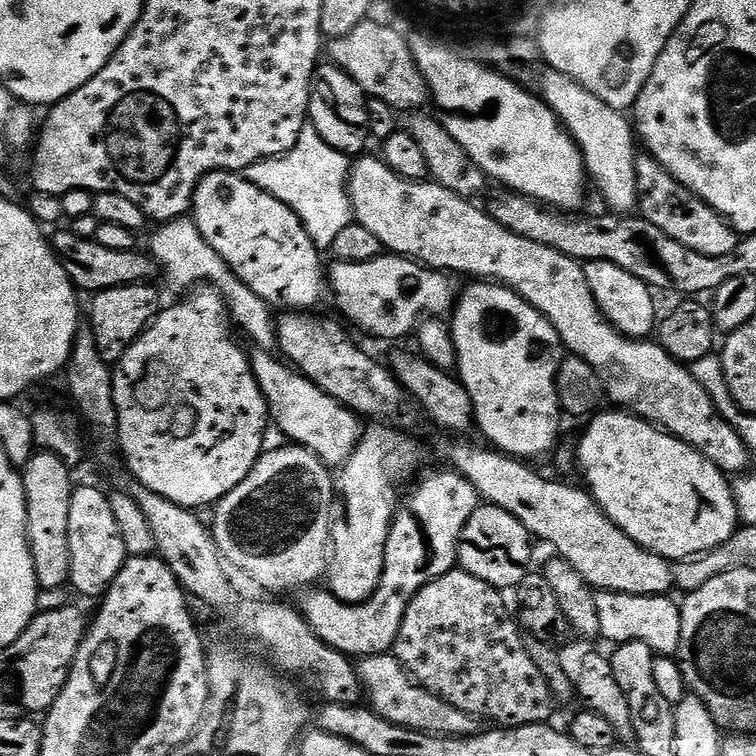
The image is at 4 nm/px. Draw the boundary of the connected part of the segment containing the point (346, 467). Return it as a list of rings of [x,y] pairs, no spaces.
[[[379,422],[365,427],[356,442],[356,449],[351,458],[344,463],[338,472],[338,515],[332,522],[332,538],[330,541],[330,559],[326,573],[327,587],[331,595],[336,596],[341,605],[362,604],[369,600],[380,584],[380,576],[384,573],[384,547],[392,529],[392,521],[396,519],[400,496],[396,491],[411,478],[420,464],[424,452],[418,441],[404,430],[397,430]]]

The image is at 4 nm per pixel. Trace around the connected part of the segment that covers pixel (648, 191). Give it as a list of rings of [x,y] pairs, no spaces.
[[[637,155],[636,189],[640,195],[639,215],[658,226],[658,230],[662,230],[670,238],[674,238],[674,242],[682,242],[682,246],[707,256],[721,256],[734,250],[738,239],[736,229],[702,198],[698,198],[690,189],[682,186],[682,182],[670,175],[668,169],[662,167],[653,156]]]

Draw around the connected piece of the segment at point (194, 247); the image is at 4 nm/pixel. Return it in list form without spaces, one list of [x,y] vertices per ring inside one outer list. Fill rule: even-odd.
[[[179,216],[177,220],[163,221],[157,228],[160,229],[152,236],[150,255],[162,269],[162,276],[164,272],[165,282],[174,291],[180,292],[179,294],[195,289],[201,282],[215,288],[223,296],[235,327],[237,329],[240,327],[256,343],[257,349],[275,349],[277,347],[276,320],[273,309],[262,297],[254,294],[250,290],[250,286],[246,286],[236,277],[234,270],[230,270],[230,266],[216,253],[214,246],[210,246],[210,242],[206,242],[206,238],[202,238],[195,220],[188,216]]]

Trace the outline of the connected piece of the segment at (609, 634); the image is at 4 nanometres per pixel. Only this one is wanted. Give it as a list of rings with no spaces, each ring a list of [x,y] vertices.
[[[601,592],[595,595],[600,636],[613,644],[626,641],[642,641],[649,645],[654,654],[673,657],[678,651],[681,638],[680,607],[667,595],[644,596],[626,595],[621,592]]]

